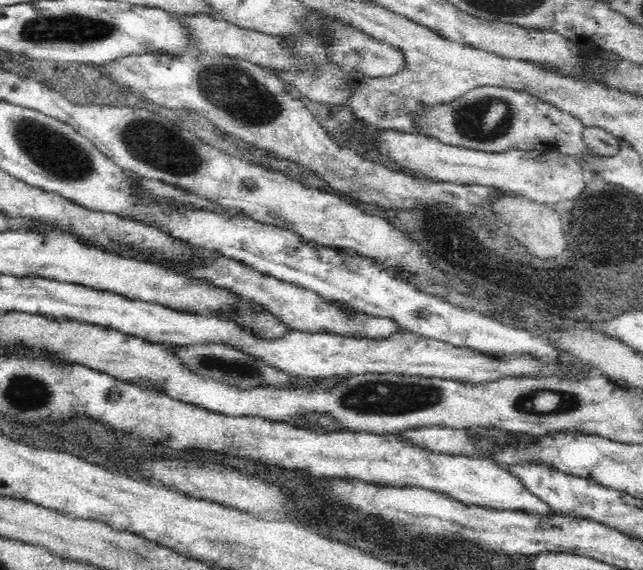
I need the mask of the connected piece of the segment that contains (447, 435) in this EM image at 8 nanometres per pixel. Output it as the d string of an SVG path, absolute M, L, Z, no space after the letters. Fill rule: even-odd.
M424 426L415 427L414 429L406 429L394 433L398 439L402 441L408 441L412 445L422 447L430 451L430 453L444 454L444 455L464 455L469 457L478 457L480 459L492 459L494 460L495 454L501 451L502 447L506 445L514 445L514 447L531 447L534 443L539 441L542 436L529 434L528 432L512 433L510 438L506 438L502 442L499 442L495 436L491 436L491 432L478 431L476 429L458 429L454 427L444 426Z

